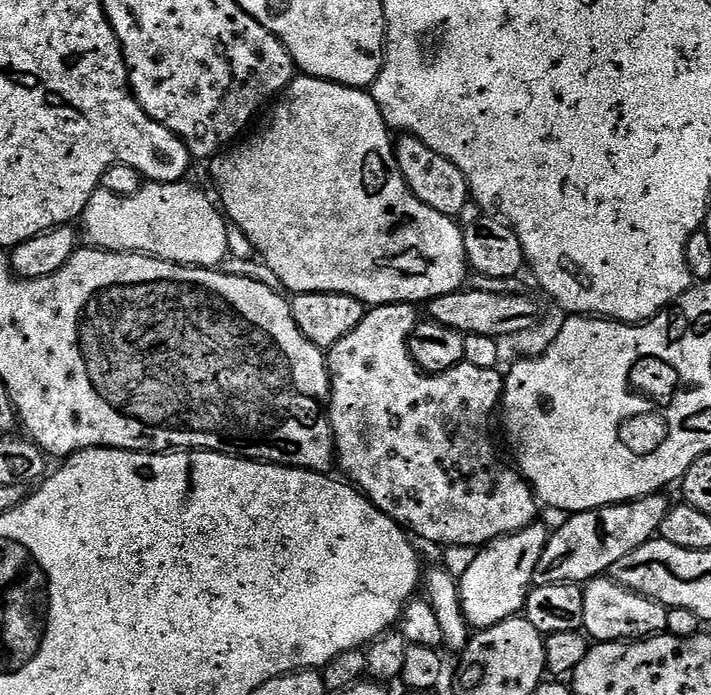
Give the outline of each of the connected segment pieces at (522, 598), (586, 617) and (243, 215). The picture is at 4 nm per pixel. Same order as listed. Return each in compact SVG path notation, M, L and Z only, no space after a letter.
M534 522L510 536L499 536L497 540L483 545L468 565L463 565L458 583L469 629L483 630L498 626L498 622L506 622L510 617L523 613L524 603L528 601L529 591L533 587L538 558L542 558L542 550L547 546L550 535L550 528L540 523Z
M607 575L589 580L587 584L583 585L583 589L583 631L593 641L602 644L615 644L646 640L650 636L667 633L668 609L663 604L659 604L657 600L652 600L649 596L643 596L637 592L631 592L629 588L623 588L617 580L609 578Z
M300 74L289 82L288 87L267 112L268 117L264 121L263 119L259 121L260 129L253 136L245 135L227 150L211 157L210 165L212 164L212 180L220 191L218 200L222 205L223 215L230 221L231 227L240 230L250 240L255 255L267 264L269 270L283 282L289 293L337 292L358 298L365 306L377 304L420 306L442 294L458 292L465 287L467 280L464 279L470 276L470 269L464 254L464 233L453 217L438 214L438 210L430 210L430 206L426 206L426 202L418 202L410 186L406 186L398 170L393 133L382 118L380 107L374 102L371 91L363 88L347 88L329 80L319 80L313 76Z

